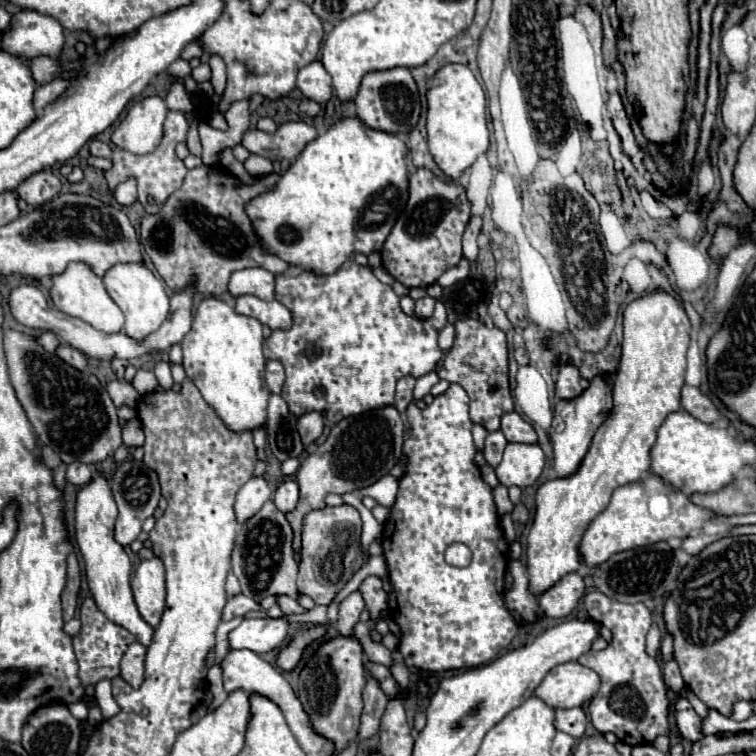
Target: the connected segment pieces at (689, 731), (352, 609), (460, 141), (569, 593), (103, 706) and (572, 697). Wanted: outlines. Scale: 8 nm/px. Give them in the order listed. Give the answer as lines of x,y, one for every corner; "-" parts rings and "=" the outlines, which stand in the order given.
680,696
678,700
676,700
676,714
674,714
674,718
676,718
676,726
678,726
678,730
680,730
680,734
688,740
700,740
702,738
702,734
700,734
700,726
702,726
702,720
696,716
696,712
694,712
694,708
690,706
690,702
684,698
684,696
=
354,592
344,602
340,602
338,632
342,636
354,636
354,626
360,622
360,612
362,610
364,610
364,600
362,600
360,592
=
444,64
436,72
438,84
428,88
428,148
440,170
458,178
468,166
474,164
476,156
488,150
488,128
486,128
486,98
484,90
464,64
=
570,572
566,576
562,576
552,588
544,590
538,596
538,604
546,616
564,618
576,608
584,590
586,590
586,586
584,586
582,576
578,572
=
110,692
98,694
98,706
100,706
100,710
102,710
102,716
104,716
104,718
110,718
110,716
114,716
114,714
118,714
118,712
120,712
120,708
118,708
118,704
114,702
114,698
112,698
112,694
110,694
=
566,662
552,668
534,696
544,700
550,708
576,708
588,702
598,692
598,674
578,662

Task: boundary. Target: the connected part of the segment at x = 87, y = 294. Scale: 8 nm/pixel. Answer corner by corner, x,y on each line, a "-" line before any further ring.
72,262
62,274
52,276
52,286
50,286
50,298
54,306
60,312
66,312
70,316
76,316
84,322
88,322
92,328
106,332
106,334
116,334
122,330
124,316
116,302
110,298
110,294
104,288
104,282
100,276
94,274
94,270
86,262

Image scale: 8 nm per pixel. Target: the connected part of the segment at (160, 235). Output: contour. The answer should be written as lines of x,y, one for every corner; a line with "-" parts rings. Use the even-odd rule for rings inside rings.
202,164
194,170
188,170
184,184
174,194
170,194
170,198
162,204
162,210
158,214
144,214
140,220
140,242
146,250
146,254
150,256
154,268
158,270
158,274
164,278
164,282
172,290
180,290
196,278
196,290
202,296
220,296
228,290
228,278
236,270
258,266
272,274
284,272
288,268
288,264
284,260
280,260
278,256
268,256
266,252
262,252
260,240
256,238
252,224
244,212
246,202
252,200
254,196
266,192
268,188
272,188
276,180
278,180
278,174
272,172
272,174
254,178
252,184
246,184
224,166

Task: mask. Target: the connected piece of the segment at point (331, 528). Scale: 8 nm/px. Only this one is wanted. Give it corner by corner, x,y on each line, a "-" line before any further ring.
326,506
324,510
314,510
304,518
302,530
302,562
298,568
298,590
310,596
316,604
328,606
344,584
360,570
364,564
360,548
360,514
354,506

